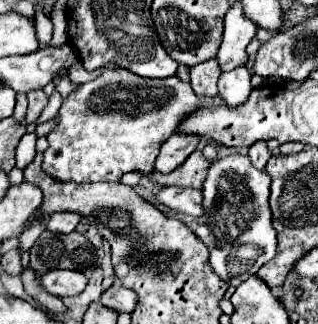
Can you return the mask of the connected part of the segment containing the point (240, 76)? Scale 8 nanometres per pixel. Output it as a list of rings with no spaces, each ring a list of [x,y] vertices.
[[[245,65],[221,73],[219,77],[219,95],[229,107],[241,105],[251,93],[251,73]]]

